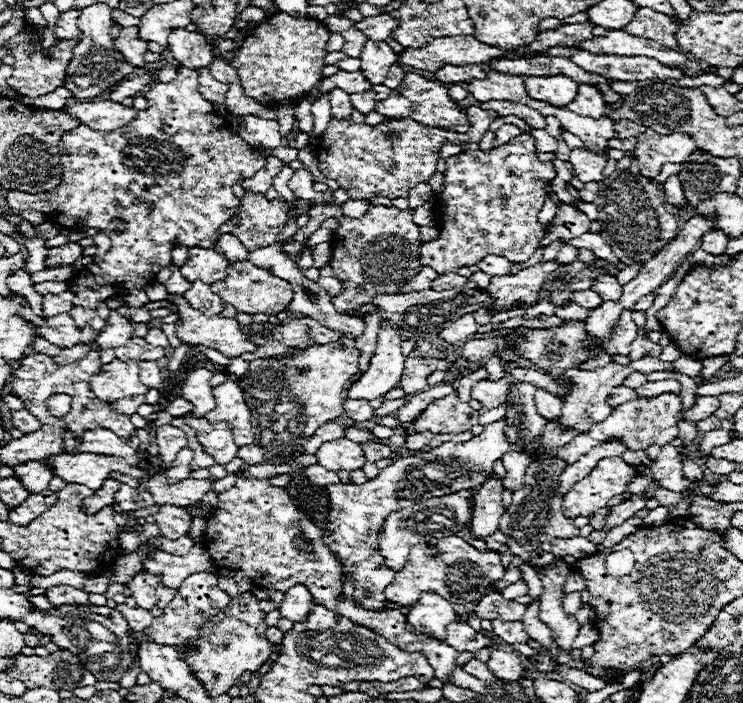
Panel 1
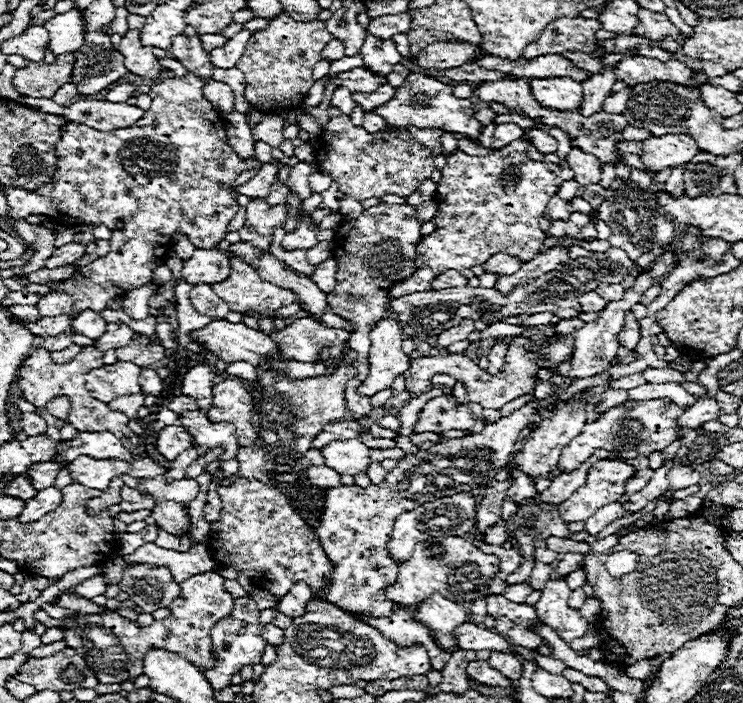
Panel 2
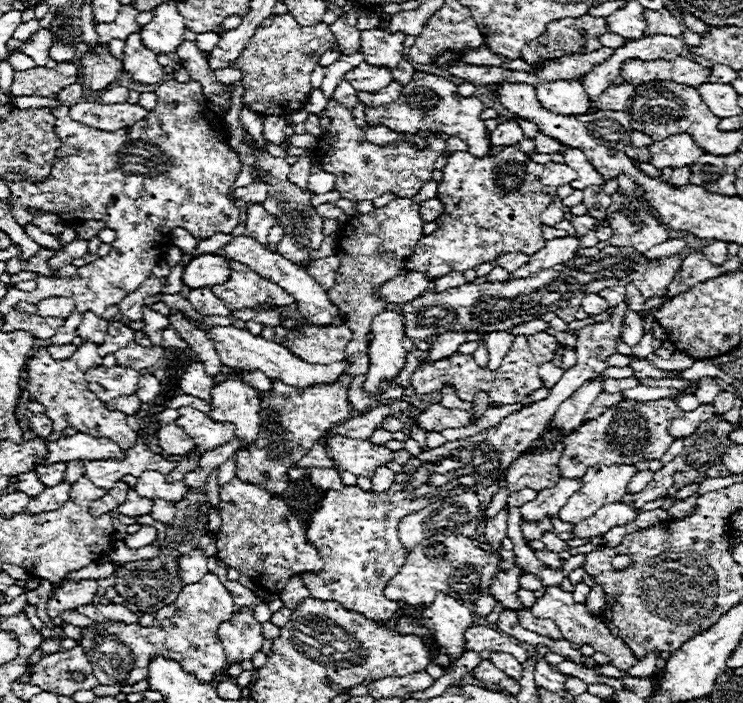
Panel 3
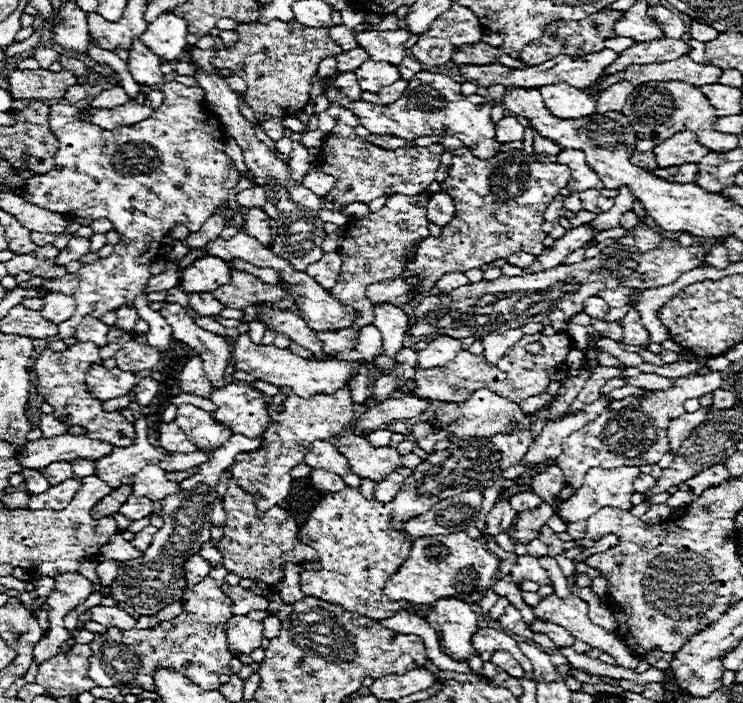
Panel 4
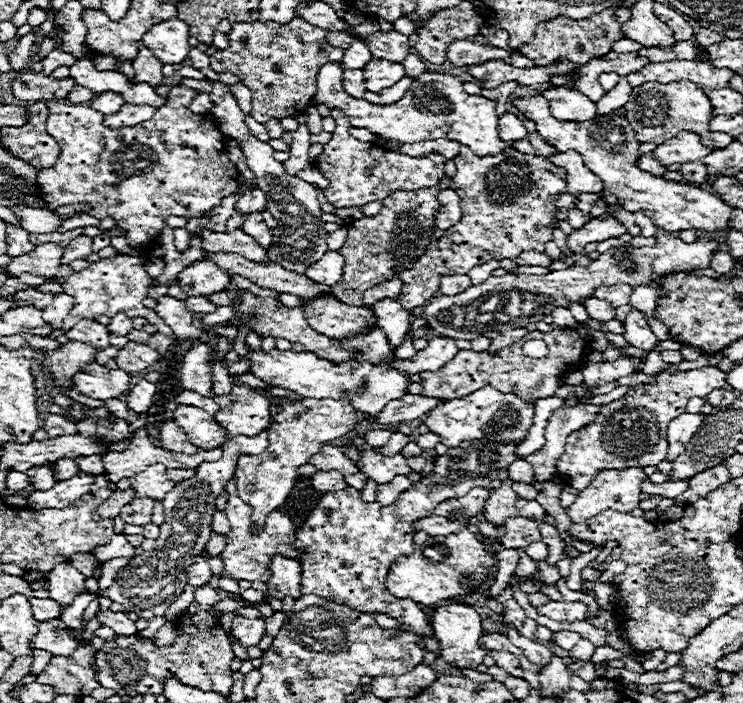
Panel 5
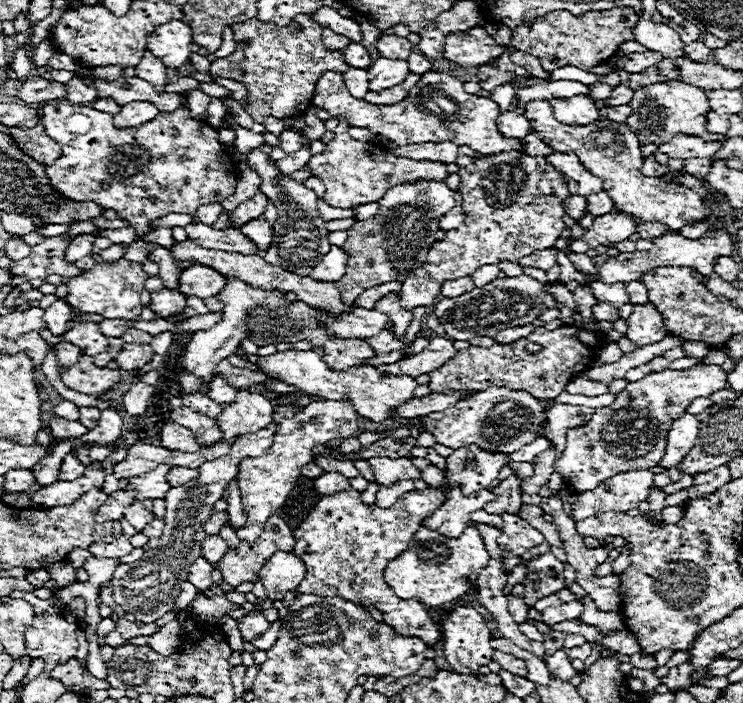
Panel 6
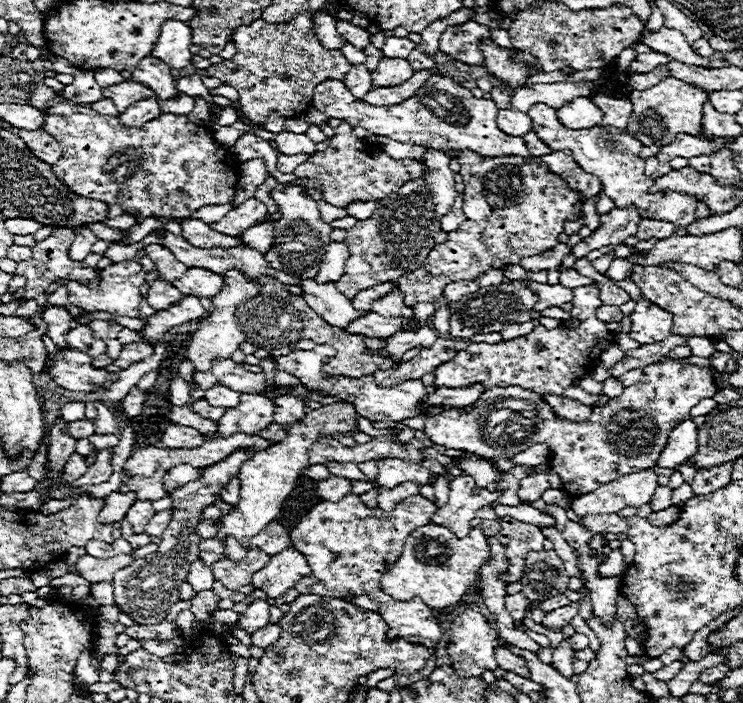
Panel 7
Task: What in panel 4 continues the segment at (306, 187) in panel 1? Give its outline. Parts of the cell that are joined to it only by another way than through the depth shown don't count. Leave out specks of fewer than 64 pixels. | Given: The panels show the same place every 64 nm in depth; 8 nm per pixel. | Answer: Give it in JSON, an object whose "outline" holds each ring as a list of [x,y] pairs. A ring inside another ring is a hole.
{"outline":[[[302,112],[298,114],[298,120],[302,122],[304,130],[302,132],[292,132],[290,134],[290,140],[292,140],[292,154],[290,154],[290,160],[288,160],[288,170],[290,170],[290,176],[296,178],[296,182],[302,182],[304,174],[308,172],[310,168],[310,154],[308,154],[308,148],[302,146],[302,136],[306,130],[306,124],[308,124],[308,114]]]}

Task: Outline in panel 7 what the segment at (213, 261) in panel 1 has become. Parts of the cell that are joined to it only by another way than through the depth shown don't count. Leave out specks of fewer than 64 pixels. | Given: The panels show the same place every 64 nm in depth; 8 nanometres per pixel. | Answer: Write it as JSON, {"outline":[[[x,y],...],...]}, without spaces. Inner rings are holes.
{"outline":[[[186,270],[182,278],[172,282],[182,294],[196,294],[196,298],[212,298],[216,296],[224,282],[220,274],[214,274],[210,270]]]}

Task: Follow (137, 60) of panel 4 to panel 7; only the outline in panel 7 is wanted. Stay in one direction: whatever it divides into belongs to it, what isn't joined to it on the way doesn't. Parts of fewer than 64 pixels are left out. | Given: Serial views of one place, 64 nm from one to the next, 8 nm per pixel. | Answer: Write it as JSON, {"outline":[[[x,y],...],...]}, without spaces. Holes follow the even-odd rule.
{"outline":[[[154,56],[142,58],[142,62],[132,70],[132,80],[154,90],[160,100],[170,100],[180,94],[176,88],[176,80],[170,74],[170,68]]]}

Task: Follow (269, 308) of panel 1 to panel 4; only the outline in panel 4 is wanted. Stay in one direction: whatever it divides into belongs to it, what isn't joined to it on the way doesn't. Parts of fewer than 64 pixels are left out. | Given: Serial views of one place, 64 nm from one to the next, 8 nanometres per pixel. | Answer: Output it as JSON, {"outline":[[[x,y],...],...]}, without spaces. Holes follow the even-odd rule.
{"outline":[[[232,270],[230,284],[220,286],[212,294],[218,302],[222,302],[222,306],[236,310],[244,310],[246,306],[256,302],[280,302],[286,296],[284,290],[278,290],[276,286],[266,286],[250,274],[238,274],[238,270]]]}

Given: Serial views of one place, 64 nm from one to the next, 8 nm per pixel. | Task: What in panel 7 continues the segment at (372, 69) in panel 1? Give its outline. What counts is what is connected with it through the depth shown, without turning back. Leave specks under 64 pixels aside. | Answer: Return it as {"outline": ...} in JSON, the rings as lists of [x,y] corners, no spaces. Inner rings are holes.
{"outline":[[[390,36],[386,38],[386,44],[382,48],[382,54],[386,58],[408,58],[408,54],[416,48],[416,44],[408,38],[396,38],[396,36]]]}

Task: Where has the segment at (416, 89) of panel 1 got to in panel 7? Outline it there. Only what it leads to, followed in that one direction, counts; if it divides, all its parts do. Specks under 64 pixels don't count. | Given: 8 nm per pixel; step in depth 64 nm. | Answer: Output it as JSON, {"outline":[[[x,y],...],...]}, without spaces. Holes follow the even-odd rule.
{"outline":[[[434,76],[414,94],[414,98],[398,106],[370,106],[352,96],[344,82],[326,80],[314,88],[312,106],[326,114],[326,118],[338,118],[350,126],[366,128],[370,134],[388,136],[400,142],[420,144],[434,150],[472,150],[480,156],[522,156],[532,158],[526,142],[520,136],[508,136],[496,126],[498,108],[492,100],[474,98],[470,90],[462,88],[448,76]]]}

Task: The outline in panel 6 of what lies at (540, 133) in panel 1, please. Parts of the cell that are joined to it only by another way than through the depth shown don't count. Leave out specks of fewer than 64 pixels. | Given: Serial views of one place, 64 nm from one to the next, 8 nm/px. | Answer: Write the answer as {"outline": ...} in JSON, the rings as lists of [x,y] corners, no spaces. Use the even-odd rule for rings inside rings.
{"outline":[[[530,132],[526,138],[522,138],[522,142],[524,142],[524,152],[530,156],[548,156],[554,152],[550,150],[550,146],[546,146],[546,142],[538,138],[536,132]]]}

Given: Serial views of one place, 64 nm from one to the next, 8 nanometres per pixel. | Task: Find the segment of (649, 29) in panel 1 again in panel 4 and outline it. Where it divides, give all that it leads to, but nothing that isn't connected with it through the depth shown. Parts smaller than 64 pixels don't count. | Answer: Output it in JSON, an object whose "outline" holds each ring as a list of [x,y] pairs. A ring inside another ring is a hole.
{"outline":[[[650,6],[648,14],[652,18],[658,18],[660,26],[662,26],[662,30],[666,30],[668,38],[680,40],[680,38],[686,38],[688,32],[690,32],[688,24],[680,16],[676,16],[672,10],[668,10],[666,6]]]}

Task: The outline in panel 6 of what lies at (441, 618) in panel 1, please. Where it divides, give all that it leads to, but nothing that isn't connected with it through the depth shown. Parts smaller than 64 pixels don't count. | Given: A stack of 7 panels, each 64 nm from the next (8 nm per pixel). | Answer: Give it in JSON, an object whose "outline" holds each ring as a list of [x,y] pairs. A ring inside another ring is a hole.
{"outline":[[[460,606],[442,618],[440,630],[444,634],[444,656],[458,674],[476,674],[480,666],[488,666],[492,662],[494,648],[490,646],[492,632],[486,626],[486,620],[474,610]]]}

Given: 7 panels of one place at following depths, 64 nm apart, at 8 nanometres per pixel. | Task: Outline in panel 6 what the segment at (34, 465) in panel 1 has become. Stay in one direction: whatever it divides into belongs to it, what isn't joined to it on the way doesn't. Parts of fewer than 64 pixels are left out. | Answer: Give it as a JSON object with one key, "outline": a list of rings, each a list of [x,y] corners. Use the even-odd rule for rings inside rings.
{"outline":[[[68,454],[62,462],[62,470],[58,474],[58,480],[64,480],[64,482],[70,482],[78,476],[84,474],[84,464],[74,456],[74,454]]]}

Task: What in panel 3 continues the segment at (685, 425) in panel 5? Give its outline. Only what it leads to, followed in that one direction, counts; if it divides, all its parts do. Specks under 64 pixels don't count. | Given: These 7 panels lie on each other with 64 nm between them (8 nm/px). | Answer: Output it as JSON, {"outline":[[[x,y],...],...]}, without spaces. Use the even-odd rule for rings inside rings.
{"outline":[[[702,404],[698,406],[696,410],[692,412],[684,412],[684,416],[676,418],[672,424],[670,424],[670,436],[674,440],[678,438],[686,438],[690,436],[702,422],[706,422],[708,418],[714,416],[714,406],[712,404]]]}

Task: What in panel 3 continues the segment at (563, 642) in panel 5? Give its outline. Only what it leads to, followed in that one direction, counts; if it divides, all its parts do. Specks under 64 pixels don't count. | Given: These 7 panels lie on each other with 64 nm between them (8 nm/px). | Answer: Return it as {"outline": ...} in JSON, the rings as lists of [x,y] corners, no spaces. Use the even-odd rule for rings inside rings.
{"outline":[[[526,610],[524,614],[518,612],[518,618],[520,618],[520,624],[524,628],[528,628],[528,630],[540,634],[540,636],[548,636],[552,640],[564,640],[564,634],[560,632],[560,628],[554,622],[544,620],[544,618],[536,618],[536,616],[532,616],[530,610]]]}

